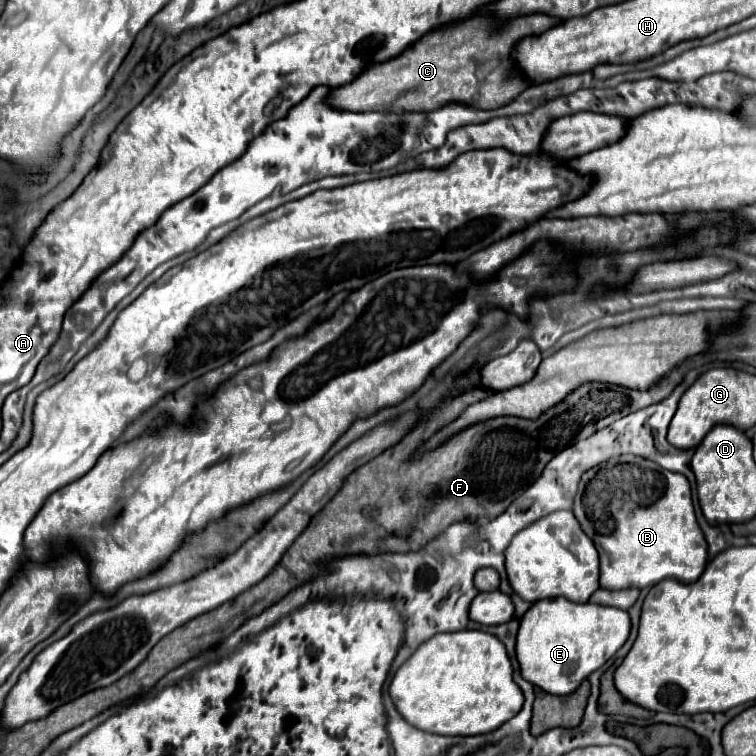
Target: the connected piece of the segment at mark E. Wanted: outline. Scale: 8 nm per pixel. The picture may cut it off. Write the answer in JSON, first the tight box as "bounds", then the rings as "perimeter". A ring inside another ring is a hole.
{"bounds":[515,598,629,694],"perimeter":[[[567,598],[539,600],[519,620],[515,652],[521,674],[549,694],[571,694],[625,644],[629,630],[629,614],[621,608],[605,608],[591,602],[575,604]]]}

